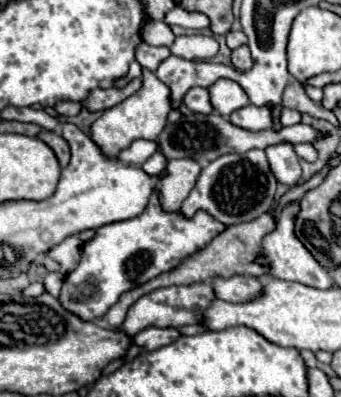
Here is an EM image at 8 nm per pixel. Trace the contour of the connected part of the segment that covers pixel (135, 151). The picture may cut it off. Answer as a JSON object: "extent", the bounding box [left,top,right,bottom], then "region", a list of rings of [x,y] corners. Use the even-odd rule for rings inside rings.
{"extent":[118,140,160,166],"region":[[[136,140],[130,148],[122,150],[118,158],[120,158],[122,162],[126,162],[126,164],[140,166],[140,164],[144,164],[158,148],[160,148],[160,146],[158,146],[156,140],[152,140],[152,142],[150,142],[150,140]]]}

